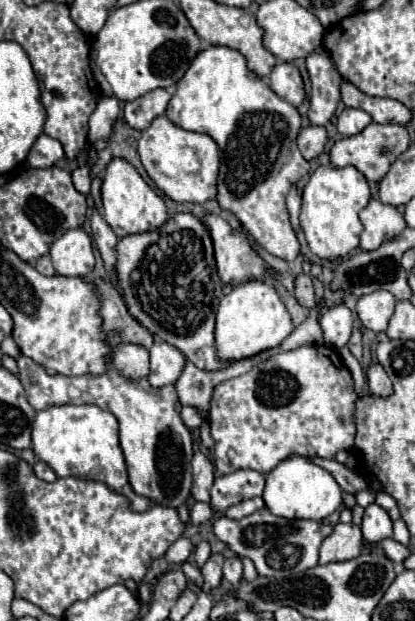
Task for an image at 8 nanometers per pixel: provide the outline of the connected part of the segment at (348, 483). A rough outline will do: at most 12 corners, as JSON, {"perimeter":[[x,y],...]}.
{"perimeter":[[307,457],[335,477],[343,491],[367,489],[367,481],[335,459]]}

